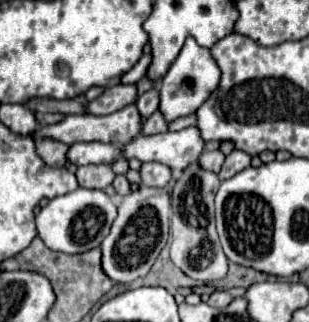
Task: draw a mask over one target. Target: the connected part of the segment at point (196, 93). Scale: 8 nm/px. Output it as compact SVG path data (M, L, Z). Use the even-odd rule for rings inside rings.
M188 38L184 42L184 48L180 50L178 58L174 60L174 64L170 66L170 70L166 72L166 76L160 82L160 106L158 106L158 110L162 112L162 116L168 124L176 118L190 116L208 100L208 96L216 90L218 82L220 82L220 68L214 62L214 58L210 56L210 50L198 46L194 38Z

